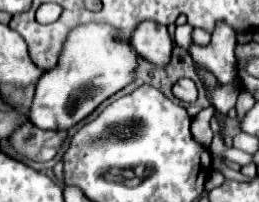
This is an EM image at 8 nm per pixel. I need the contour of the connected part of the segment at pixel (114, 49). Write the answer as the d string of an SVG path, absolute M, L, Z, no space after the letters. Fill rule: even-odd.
M80 24L70 30L54 68L46 70L36 86L30 122L38 128L72 128L102 102L136 80L138 54L118 36L112 24ZM94 88L94 90L88 90Z

